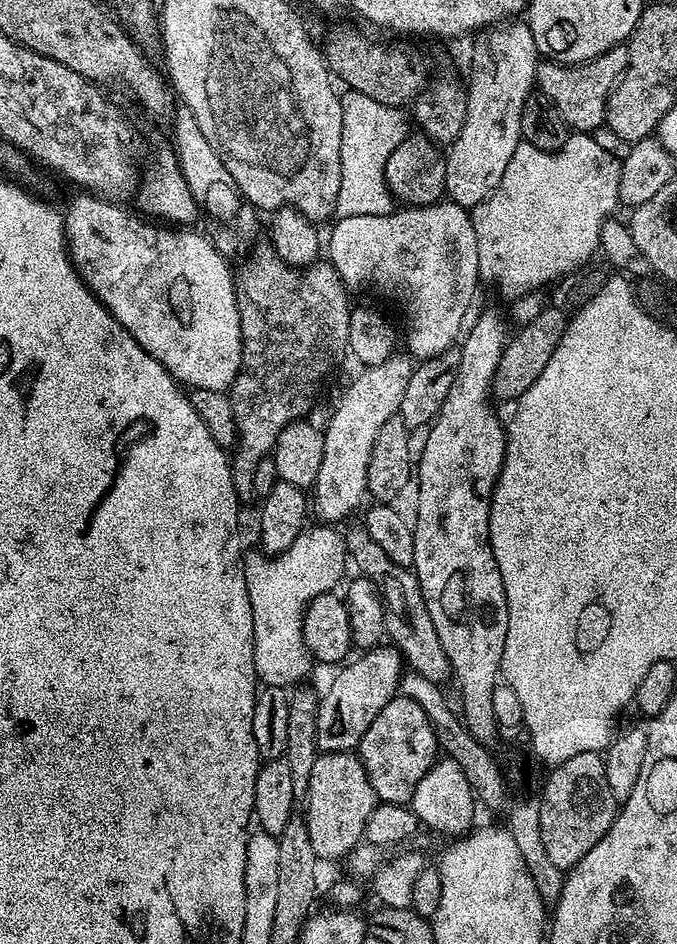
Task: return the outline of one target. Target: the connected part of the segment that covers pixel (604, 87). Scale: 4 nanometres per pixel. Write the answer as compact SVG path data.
M627 47L612 48L604 56L579 66L565 66L555 62L544 62L536 69L536 84L548 95L547 103L556 109L569 129L587 134L595 128L603 129L608 118L608 99L612 90L620 83L621 76L628 70Z

